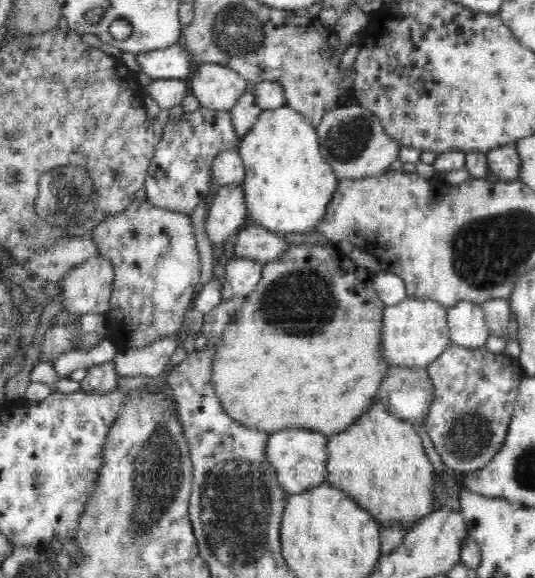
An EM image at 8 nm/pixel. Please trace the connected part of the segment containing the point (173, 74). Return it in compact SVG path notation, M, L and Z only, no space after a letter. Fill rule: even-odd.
M182 42L159 50L136 55L141 70L152 79L187 78L191 72L190 54L184 49Z

